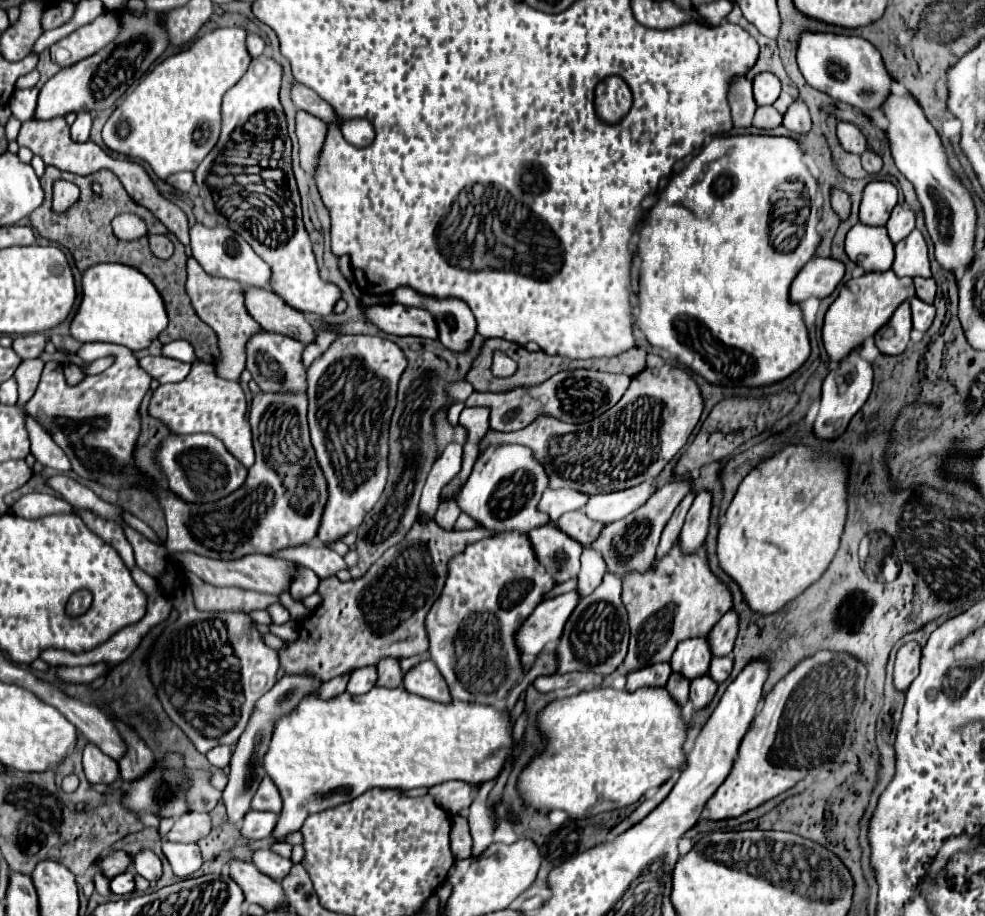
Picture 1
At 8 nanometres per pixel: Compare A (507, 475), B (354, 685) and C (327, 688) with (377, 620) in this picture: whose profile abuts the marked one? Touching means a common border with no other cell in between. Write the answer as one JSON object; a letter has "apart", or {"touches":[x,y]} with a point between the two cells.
{"A":{"touches":[484,529]},"B":{"touches":[364,667]},"C":{"touches":[333,678]}}

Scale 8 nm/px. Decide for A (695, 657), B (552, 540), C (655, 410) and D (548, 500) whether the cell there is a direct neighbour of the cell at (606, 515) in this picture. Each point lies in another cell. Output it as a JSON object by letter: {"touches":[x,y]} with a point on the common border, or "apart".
{"A":"apart","B":"apart","C":{"touches":[622,489]},"D":{"touches":[584,503]}}

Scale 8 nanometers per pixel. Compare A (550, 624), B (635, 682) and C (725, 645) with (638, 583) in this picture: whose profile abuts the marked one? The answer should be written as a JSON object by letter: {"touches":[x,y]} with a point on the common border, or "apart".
{"A":"apart","B":{"touches":[648,666]},"C":{"touches":[717,622]}}

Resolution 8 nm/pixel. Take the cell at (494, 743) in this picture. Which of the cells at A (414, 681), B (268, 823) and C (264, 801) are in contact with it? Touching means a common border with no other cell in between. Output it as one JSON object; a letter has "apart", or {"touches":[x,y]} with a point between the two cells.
{"A":{"touches":[426,698]},"B":{"touches":[275,824]},"C":{"touches":[278,792]}}

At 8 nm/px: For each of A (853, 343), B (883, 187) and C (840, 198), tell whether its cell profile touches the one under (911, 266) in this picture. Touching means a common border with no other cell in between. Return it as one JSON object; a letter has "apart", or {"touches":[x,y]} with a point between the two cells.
{"A":{"touches":[900,276]},"B":"apart","C":"apart"}

